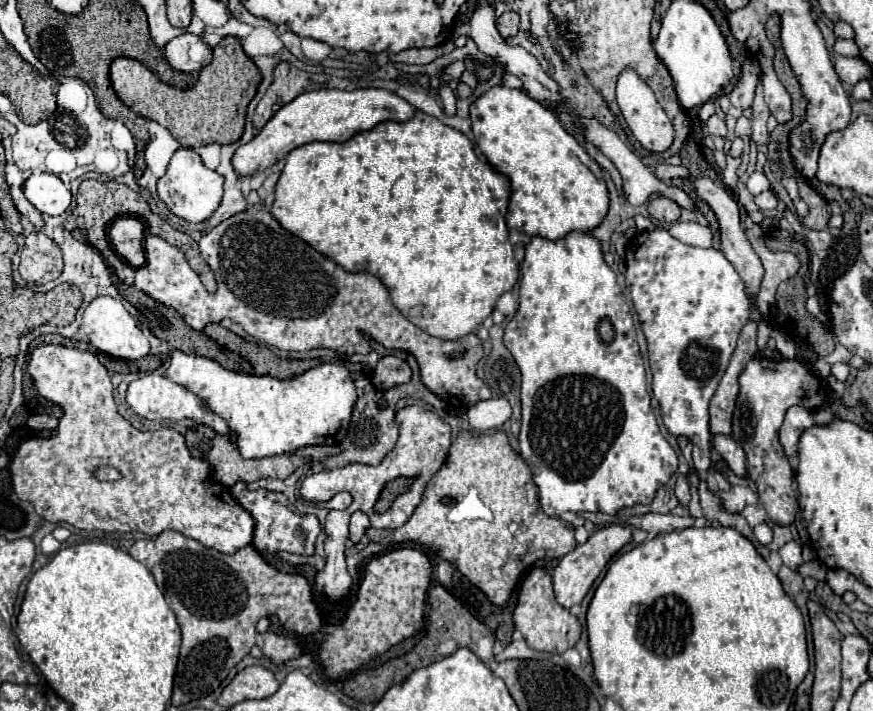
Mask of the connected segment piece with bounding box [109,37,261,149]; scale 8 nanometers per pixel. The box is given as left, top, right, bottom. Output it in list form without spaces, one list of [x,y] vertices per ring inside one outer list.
[[[223,37],[213,49],[213,61],[203,69],[203,75],[199,75],[199,87],[185,91],[171,87],[159,81],[143,63],[129,57],[117,57],[109,67],[109,77],[117,97],[131,107],[131,111],[161,123],[183,147],[191,149],[209,143],[225,145],[237,141],[243,135],[245,109],[261,83],[259,69],[243,53],[237,37]]]

